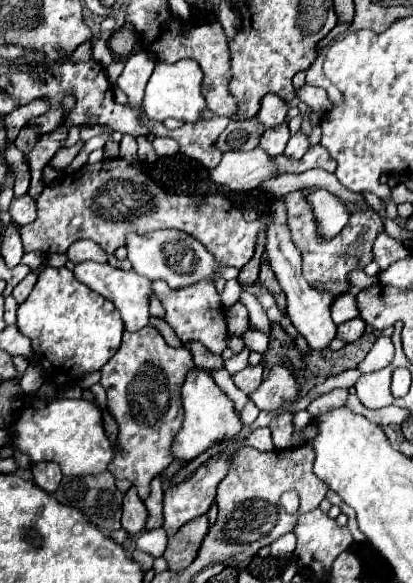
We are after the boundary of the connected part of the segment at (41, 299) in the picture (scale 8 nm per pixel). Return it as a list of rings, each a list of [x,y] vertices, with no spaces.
[[[43,268],[33,292],[17,310],[17,328],[31,340],[37,362],[43,366],[47,378],[55,380],[55,384],[65,384],[69,376],[81,376],[81,372],[101,370],[103,364],[111,360],[111,356],[119,350],[123,322],[119,310],[115,310],[113,302],[107,302],[101,294],[95,294],[83,282],[79,282],[71,270],[67,268]]]

